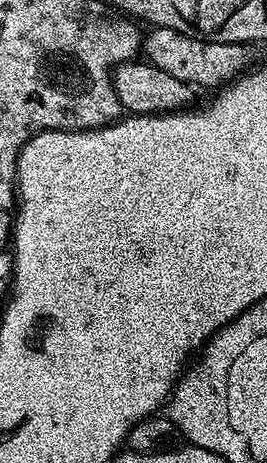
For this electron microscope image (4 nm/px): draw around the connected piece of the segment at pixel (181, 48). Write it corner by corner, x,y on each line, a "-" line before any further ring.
157,26
148,29
141,42
141,54
146,61
153,63
161,72
177,76
177,80
192,88
211,86
219,88
236,79
248,69
248,47
241,42
206,42
193,36
185,36
173,28

